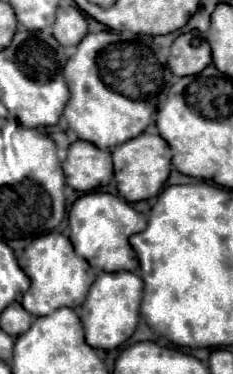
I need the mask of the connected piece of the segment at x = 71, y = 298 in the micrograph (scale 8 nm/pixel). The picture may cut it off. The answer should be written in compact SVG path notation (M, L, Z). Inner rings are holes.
M49 232L45 236L35 238L19 258L19 266L30 280L30 288L23 294L21 304L33 316L47 316L63 306L81 306L89 292L89 284L95 280L95 270L87 264L85 258L75 254L69 238L59 232Z

